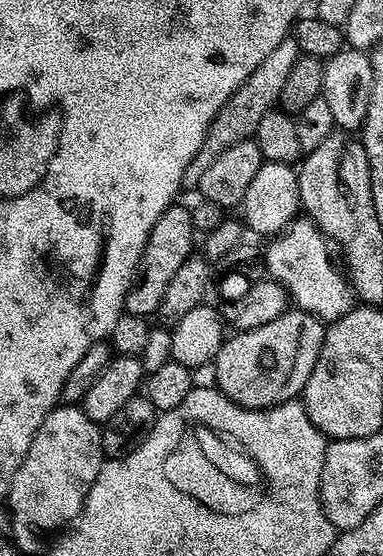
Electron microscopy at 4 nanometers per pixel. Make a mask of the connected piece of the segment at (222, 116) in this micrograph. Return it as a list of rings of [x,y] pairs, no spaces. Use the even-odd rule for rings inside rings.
[[[287,39],[279,43],[279,47],[275,47],[275,51],[271,51],[271,55],[267,55],[267,59],[263,59],[263,63],[255,67],[255,71],[251,71],[249,78],[237,88],[231,99],[223,103],[203,139],[203,147],[199,147],[195,159],[191,159],[191,163],[187,163],[187,171],[183,171],[181,184],[186,190],[196,190],[200,186],[203,174],[211,168],[215,159],[219,159],[219,155],[223,155],[223,151],[227,151],[227,147],[235,147],[235,143],[256,138],[259,123],[263,123],[263,115],[274,112],[275,106],[280,102],[281,92],[287,84],[287,78],[291,76],[291,67],[295,67],[298,56],[296,41]]]

